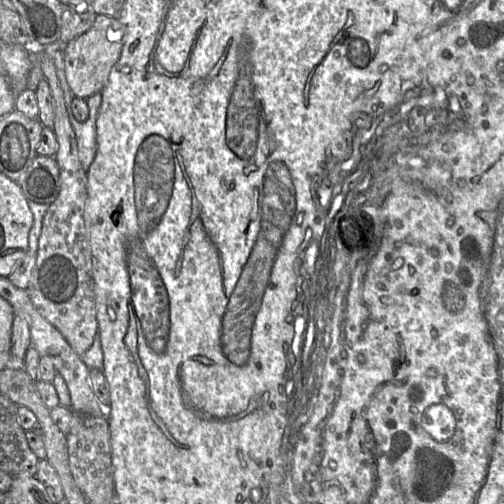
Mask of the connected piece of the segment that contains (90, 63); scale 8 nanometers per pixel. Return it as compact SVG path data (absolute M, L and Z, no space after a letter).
M98 14L92 27L63 46L65 78L75 97L87 99L104 88L112 67L118 61L124 25L118 17Z

